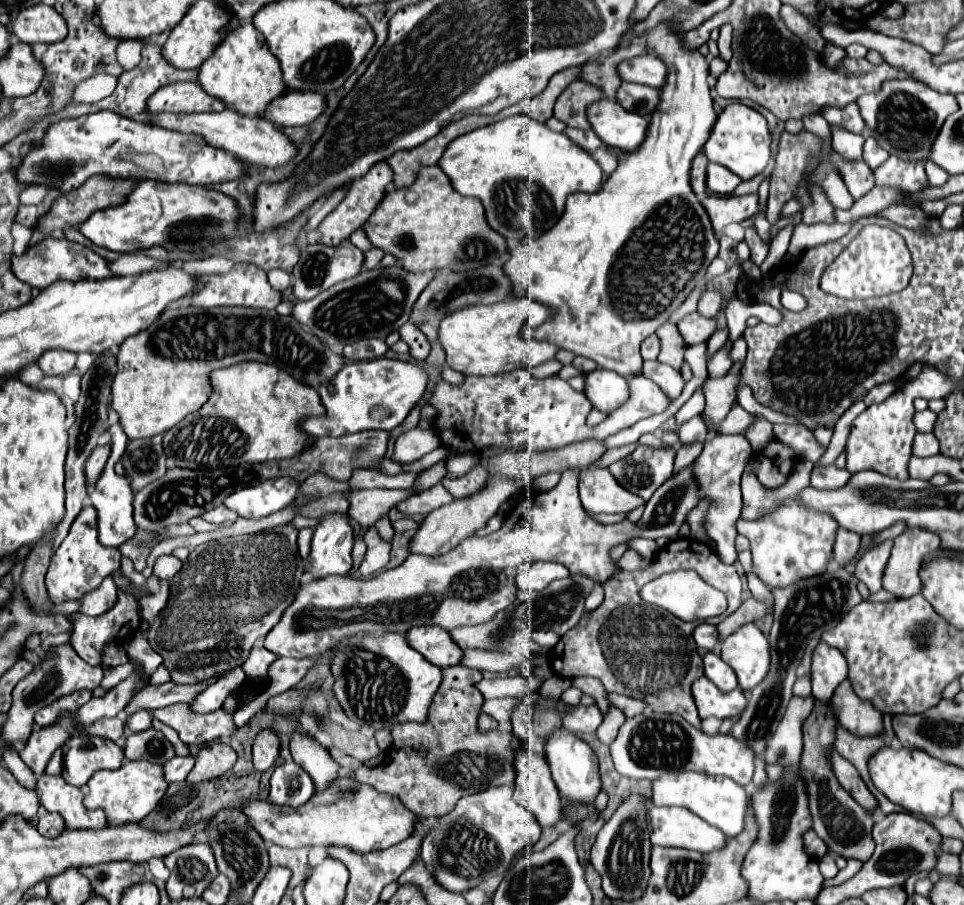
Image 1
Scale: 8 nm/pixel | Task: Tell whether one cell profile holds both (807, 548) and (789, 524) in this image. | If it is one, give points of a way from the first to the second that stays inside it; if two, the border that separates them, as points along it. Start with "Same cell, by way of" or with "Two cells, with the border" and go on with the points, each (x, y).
Same cell, by way of (806, 546)

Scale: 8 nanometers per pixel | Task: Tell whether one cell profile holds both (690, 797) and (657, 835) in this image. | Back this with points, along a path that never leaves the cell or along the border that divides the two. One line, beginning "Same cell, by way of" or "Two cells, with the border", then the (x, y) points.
Two cells, with the border (650, 804), (659, 807), (687, 808), (690, 812), (696, 814), (697, 817), (708, 822), (709, 825), (721, 830), (727, 837)

